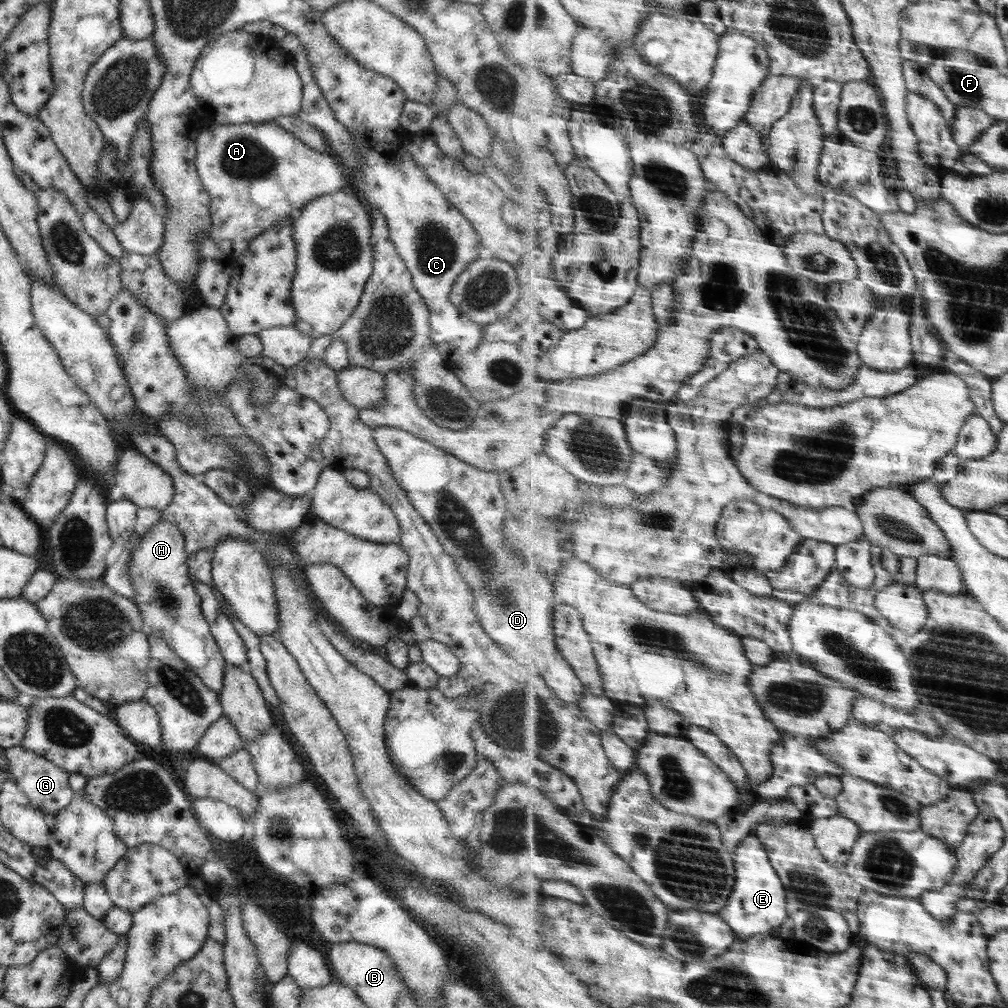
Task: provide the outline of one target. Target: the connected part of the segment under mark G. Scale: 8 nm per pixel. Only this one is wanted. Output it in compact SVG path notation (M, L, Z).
M20 745L5 749L5 755L8 759L8 779L17 784L29 802L37 806L44 814L55 815L71 803L75 791L70 788L68 771L58 768L52 761Z

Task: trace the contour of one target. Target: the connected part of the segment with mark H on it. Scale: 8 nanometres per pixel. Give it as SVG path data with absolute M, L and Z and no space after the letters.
M160 519L155 527L142 530L141 541L133 548L132 558L129 561L128 576L136 591L132 598L140 609L143 618L142 631L149 636L158 636L164 640L172 652L182 659L192 669L210 690L219 693L223 689L225 671L229 664L224 660L220 647L210 632L208 621L203 617L200 606L201 598L196 593L193 580L190 580L184 536L175 524Z

